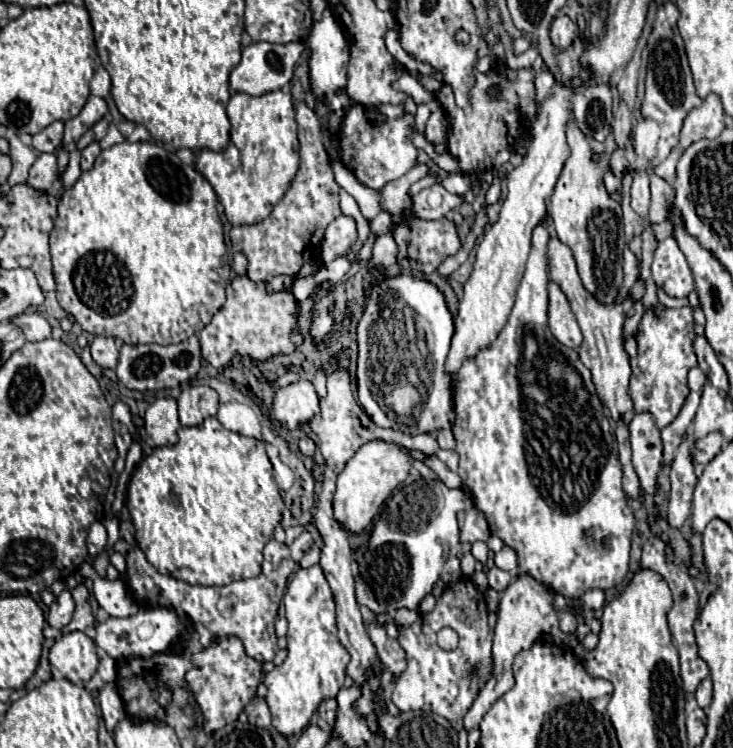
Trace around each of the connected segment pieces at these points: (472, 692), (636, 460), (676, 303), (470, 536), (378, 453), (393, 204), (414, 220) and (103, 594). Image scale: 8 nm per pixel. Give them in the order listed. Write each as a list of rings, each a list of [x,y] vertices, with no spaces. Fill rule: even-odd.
[[[469,579],[447,587],[445,593],[437,599],[437,607],[431,613],[421,615],[417,625],[399,627],[399,643],[411,661],[407,669],[397,677],[393,691],[395,707],[399,711],[433,711],[441,717],[447,717],[453,729],[459,731],[463,727],[463,717],[471,707],[471,701],[475,701],[479,689],[485,685],[487,677],[491,677],[491,639],[493,631],[487,623],[487,603],[483,593]],[[443,627],[457,631],[457,649],[445,651],[437,645],[437,631]]]
[[[639,413],[629,423],[629,439],[633,449],[633,469],[645,495],[659,493],[659,473],[663,461],[663,443],[659,429],[649,413]]]
[[[659,289],[657,293],[659,293],[659,301],[661,301],[665,307],[685,307],[685,305],[689,305],[688,298],[669,297],[669,295],[663,293],[661,289]]]
[[[469,509],[465,511],[465,523],[461,527],[461,541],[487,541],[489,539],[489,525],[483,517],[483,513]]]
[[[375,439],[361,445],[355,451],[355,455],[347,461],[343,473],[337,479],[337,491],[333,499],[335,519],[341,521],[347,531],[355,531],[355,533],[369,527],[383,501],[391,495],[391,491],[401,481],[407,479],[411,467],[413,467],[413,455],[403,445],[389,443],[383,439]]]
[[[415,165],[407,175],[403,175],[401,179],[395,179],[395,181],[389,181],[381,191],[381,199],[379,199],[379,205],[385,213],[389,215],[399,215],[401,211],[405,211],[409,205],[411,205],[411,195],[409,195],[409,187],[411,183],[419,181],[421,177],[425,177],[429,173],[429,169],[425,165]]]
[[[415,215],[405,217],[401,223],[397,223],[391,229],[391,235],[399,247],[397,255],[397,265],[403,273],[421,273],[421,275],[431,275],[439,269],[439,265],[449,257],[455,255],[461,247],[461,239],[457,233],[457,227],[451,219],[435,219],[435,221],[425,221]]]
[[[89,563],[81,565],[81,575],[93,579],[93,595],[111,617],[131,617],[137,613],[139,607],[129,597],[121,579],[115,579],[115,581],[101,579]]]

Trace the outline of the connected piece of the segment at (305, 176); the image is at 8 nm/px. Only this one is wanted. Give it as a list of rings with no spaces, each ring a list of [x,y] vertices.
[[[295,103],[295,121],[299,125],[299,157],[301,165],[291,181],[283,199],[273,207],[271,215],[253,225],[237,225],[231,229],[231,245],[235,251],[243,251],[249,259],[247,275],[253,281],[269,281],[275,275],[305,277],[319,267],[319,243],[327,225],[341,215],[339,209],[339,185],[333,179],[333,171],[323,147],[323,133],[319,129],[319,117],[305,103]]]

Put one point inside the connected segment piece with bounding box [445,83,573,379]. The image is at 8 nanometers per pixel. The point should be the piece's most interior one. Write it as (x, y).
(488, 296)

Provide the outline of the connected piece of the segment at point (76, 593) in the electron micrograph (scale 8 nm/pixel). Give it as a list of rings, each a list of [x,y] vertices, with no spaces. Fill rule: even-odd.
[[[79,585],[73,589],[73,599],[75,599],[75,613],[73,613],[73,621],[63,629],[67,631],[87,631],[91,627],[97,625],[97,619],[93,615],[91,603],[89,603],[89,591],[85,585]]]

